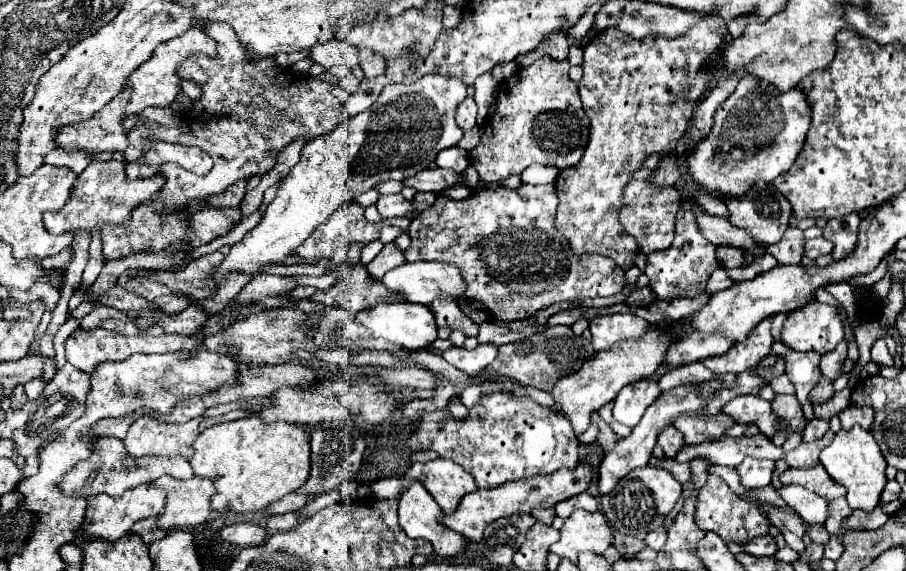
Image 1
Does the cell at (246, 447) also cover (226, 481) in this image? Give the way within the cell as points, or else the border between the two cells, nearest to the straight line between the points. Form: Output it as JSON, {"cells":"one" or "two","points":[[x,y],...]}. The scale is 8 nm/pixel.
{"cells":"one","points":[[236,466]]}

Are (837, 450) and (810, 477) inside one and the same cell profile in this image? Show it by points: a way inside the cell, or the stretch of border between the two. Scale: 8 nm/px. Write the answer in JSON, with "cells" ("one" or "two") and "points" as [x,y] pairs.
{"cells":"two","points":[[820,463],[825,467],[830,479],[847,488],[847,495],[845,497]]}

